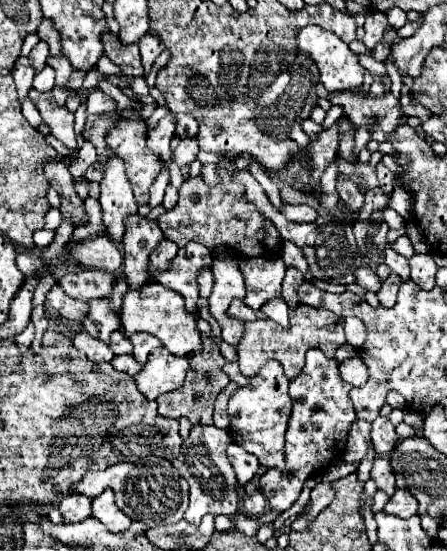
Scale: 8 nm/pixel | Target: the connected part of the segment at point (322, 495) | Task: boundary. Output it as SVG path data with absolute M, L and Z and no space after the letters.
M316 483L314 491L312 491L312 495L310 495L308 511L306 511L300 519L296 519L296 521L292 523L292 529L294 529L294 531L306 529L306 527L318 517L318 513L332 503L332 499L334 499L334 489L332 489L332 485L330 485L330 483Z

